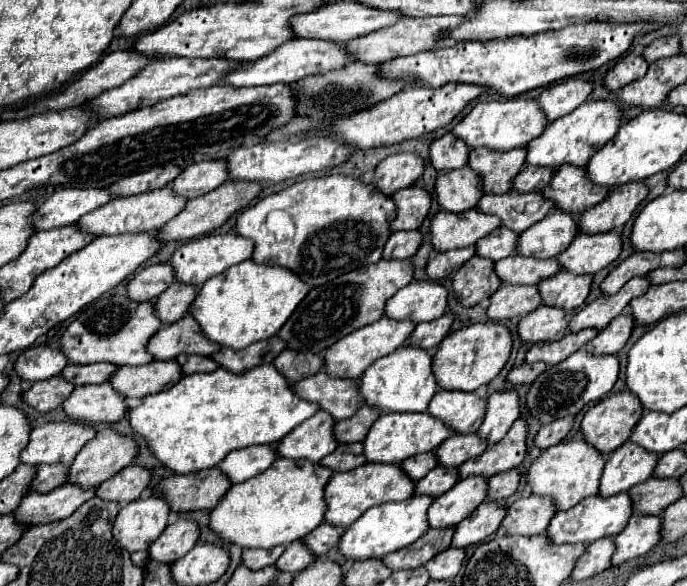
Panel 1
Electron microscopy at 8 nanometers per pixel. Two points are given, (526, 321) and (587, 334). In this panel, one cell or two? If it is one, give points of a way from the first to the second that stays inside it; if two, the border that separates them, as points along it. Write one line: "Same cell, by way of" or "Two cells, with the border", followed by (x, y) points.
Two cells, with the border (533, 344), (541, 342), (559, 341), (567, 335), (567, 332)

